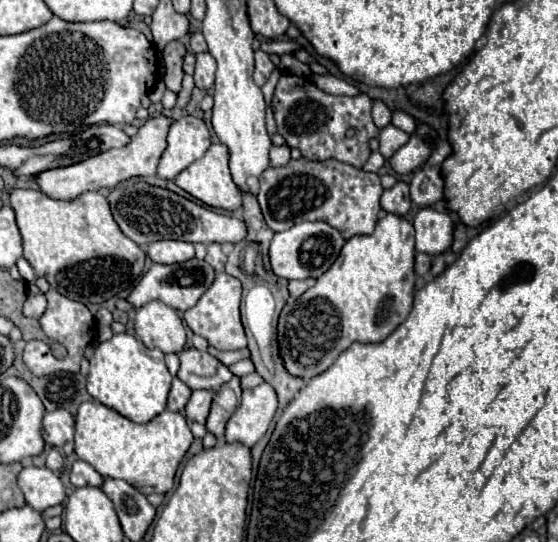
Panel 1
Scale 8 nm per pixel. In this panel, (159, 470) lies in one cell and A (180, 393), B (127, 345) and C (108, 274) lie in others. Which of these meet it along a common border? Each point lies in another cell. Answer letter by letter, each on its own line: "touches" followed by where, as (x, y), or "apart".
A: touches (173, 411)
B: touches (124, 415)
C: apart

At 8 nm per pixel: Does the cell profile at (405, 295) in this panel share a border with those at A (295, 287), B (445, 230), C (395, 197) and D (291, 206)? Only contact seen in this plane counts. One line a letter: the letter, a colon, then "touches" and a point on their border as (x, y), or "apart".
A: touches (305, 291)
B: touches (414, 236)
C: touches (396, 214)
D: touches (363, 235)

